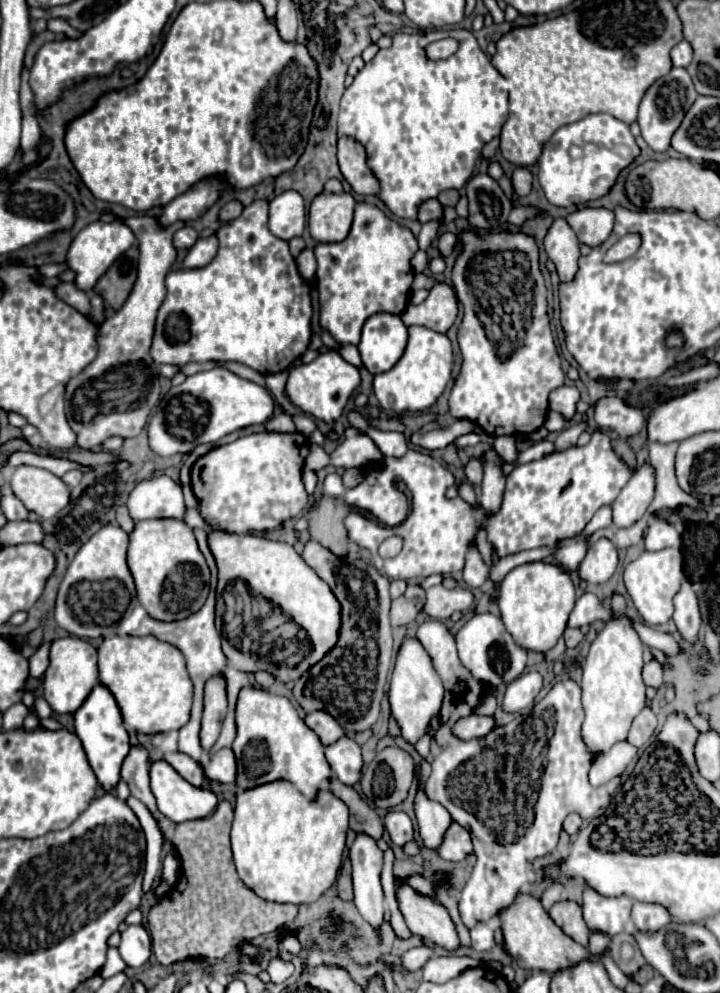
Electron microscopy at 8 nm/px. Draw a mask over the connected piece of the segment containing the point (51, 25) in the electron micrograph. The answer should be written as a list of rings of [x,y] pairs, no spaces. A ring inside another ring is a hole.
[[[49,18],[47,20],[47,28],[55,34],[65,34],[65,36],[77,36],[77,30],[73,26],[69,26],[67,20],[63,18]]]

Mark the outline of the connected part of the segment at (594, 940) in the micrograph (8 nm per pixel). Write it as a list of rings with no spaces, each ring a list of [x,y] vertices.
[[[593,932],[591,938],[589,938],[589,952],[591,952],[593,956],[601,956],[601,954],[607,950],[609,942],[611,942],[609,936],[605,936],[605,934],[601,934],[601,932]]]

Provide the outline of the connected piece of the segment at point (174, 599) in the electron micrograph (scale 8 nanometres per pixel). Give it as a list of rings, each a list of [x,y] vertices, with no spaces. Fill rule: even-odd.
[[[143,520],[129,534],[127,564],[135,578],[137,600],[147,614],[161,622],[189,618],[207,600],[209,568],[197,546],[193,530],[183,520]]]

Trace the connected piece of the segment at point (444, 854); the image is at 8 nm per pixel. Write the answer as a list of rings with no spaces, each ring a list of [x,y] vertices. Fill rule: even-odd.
[[[451,822],[451,826],[443,834],[437,854],[445,860],[463,860],[471,852],[473,852],[473,844],[471,844],[469,832],[457,822]]]

